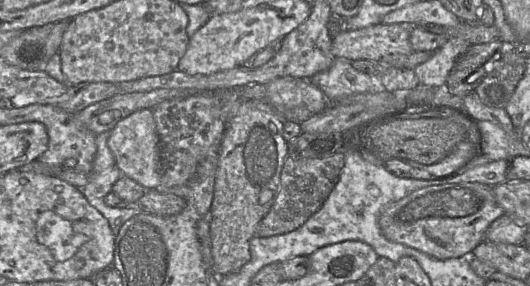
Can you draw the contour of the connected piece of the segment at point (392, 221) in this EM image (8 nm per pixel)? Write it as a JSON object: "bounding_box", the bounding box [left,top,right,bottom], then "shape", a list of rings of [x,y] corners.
{"bounding_box":[378,182,503,260],"shape":[[[476,182],[444,183],[415,190],[388,205],[381,212],[378,224],[388,240],[444,260],[472,255],[490,224],[503,214],[492,187]]]}

